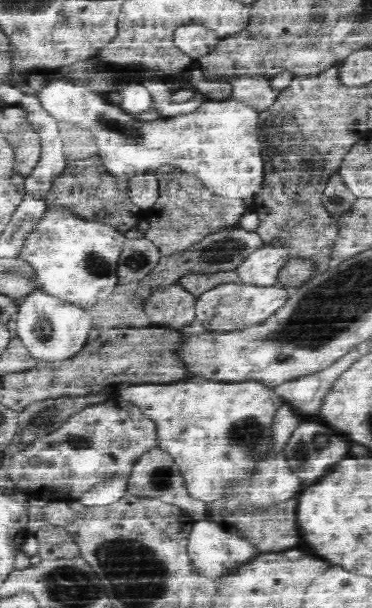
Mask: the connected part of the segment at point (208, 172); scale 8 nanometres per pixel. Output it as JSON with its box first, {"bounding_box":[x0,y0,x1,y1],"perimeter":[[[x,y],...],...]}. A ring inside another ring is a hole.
{"bounding_box":[37,77,263,199],"perimeter":[[[63,77],[48,78],[47,86],[37,94],[42,106],[57,121],[73,124],[81,129],[89,130],[98,145],[98,156],[111,174],[122,180],[128,180],[139,174],[157,171],[164,165],[173,166],[187,176],[199,178],[205,188],[213,195],[229,199],[245,199],[253,197],[263,184],[262,144],[260,143],[260,112],[246,100],[229,97],[227,100],[211,100],[201,102],[193,112],[179,114],[173,118],[142,118],[121,110],[121,106],[107,102],[99,91],[92,90],[83,83]]]}

